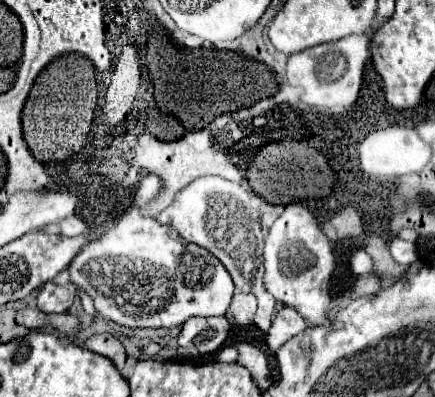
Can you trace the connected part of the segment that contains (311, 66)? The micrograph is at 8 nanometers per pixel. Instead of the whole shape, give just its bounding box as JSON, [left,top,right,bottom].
[288,35,370,107]

